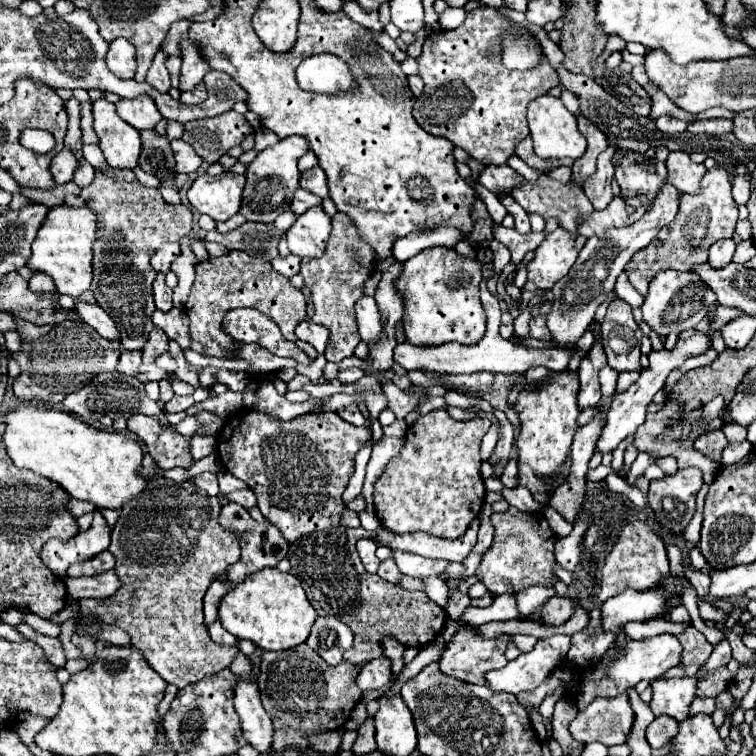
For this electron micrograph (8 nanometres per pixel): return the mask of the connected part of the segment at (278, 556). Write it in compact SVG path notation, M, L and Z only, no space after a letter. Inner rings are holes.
M234 502L226 504L222 508L222 514L220 514L220 524L226 530L234 532L236 538L238 538L238 542L240 542L240 546L242 546L240 560L236 564L228 566L226 572L222 572L220 576L216 576L216 580L224 582L224 584L228 582L230 586L236 586L236 584L240 584L246 578L246 574L252 574L252 572L268 568L268 566L276 566L288 554L288 544L284 544L284 538L282 538L280 530L276 530L270 522L256 522L256 520L252 520L252 516L248 514L248 510L242 508L240 504L234 504Z

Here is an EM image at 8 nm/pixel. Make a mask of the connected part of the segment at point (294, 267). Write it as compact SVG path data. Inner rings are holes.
M292 254L288 258L278 256L274 260L271 260L270 263L276 272L284 274L286 278L292 278L292 276L296 276L300 272L300 258L292 256Z

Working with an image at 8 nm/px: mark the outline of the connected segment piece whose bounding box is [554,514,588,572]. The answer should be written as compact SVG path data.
M582 514L580 518L578 518L578 522L574 524L574 530L572 530L572 534L570 536L566 536L566 538L558 538L556 540L556 550L554 550L554 554L556 554L556 562L562 566L562 568L566 568L566 570L574 570L576 568L576 564L580 562L580 552L582 552L582 546L580 546L580 542L582 542L582 534L588 530L588 518Z

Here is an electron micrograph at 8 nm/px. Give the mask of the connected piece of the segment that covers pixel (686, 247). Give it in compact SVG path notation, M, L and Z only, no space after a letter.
M712 168L704 174L700 188L694 194L682 194L680 198L680 210L664 230L644 248L638 250L626 266L626 274L630 278L630 284L642 294L648 294L650 280L662 272L662 270L678 270L678 272L692 272L694 266L704 264L708 260L708 248L720 240L720 238L732 238L736 220L738 220L738 208L730 194L730 180L732 176L724 168Z

